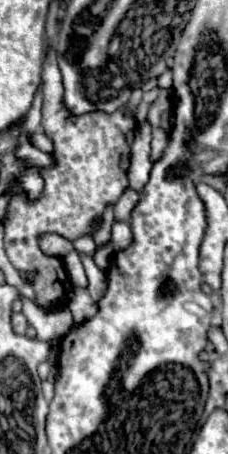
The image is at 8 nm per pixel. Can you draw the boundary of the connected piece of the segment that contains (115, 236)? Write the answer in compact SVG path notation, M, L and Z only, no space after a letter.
M116 221L114 227L112 227L112 247L114 247L114 253L116 251L124 251L130 245L132 245L132 229L130 229L130 225Z

